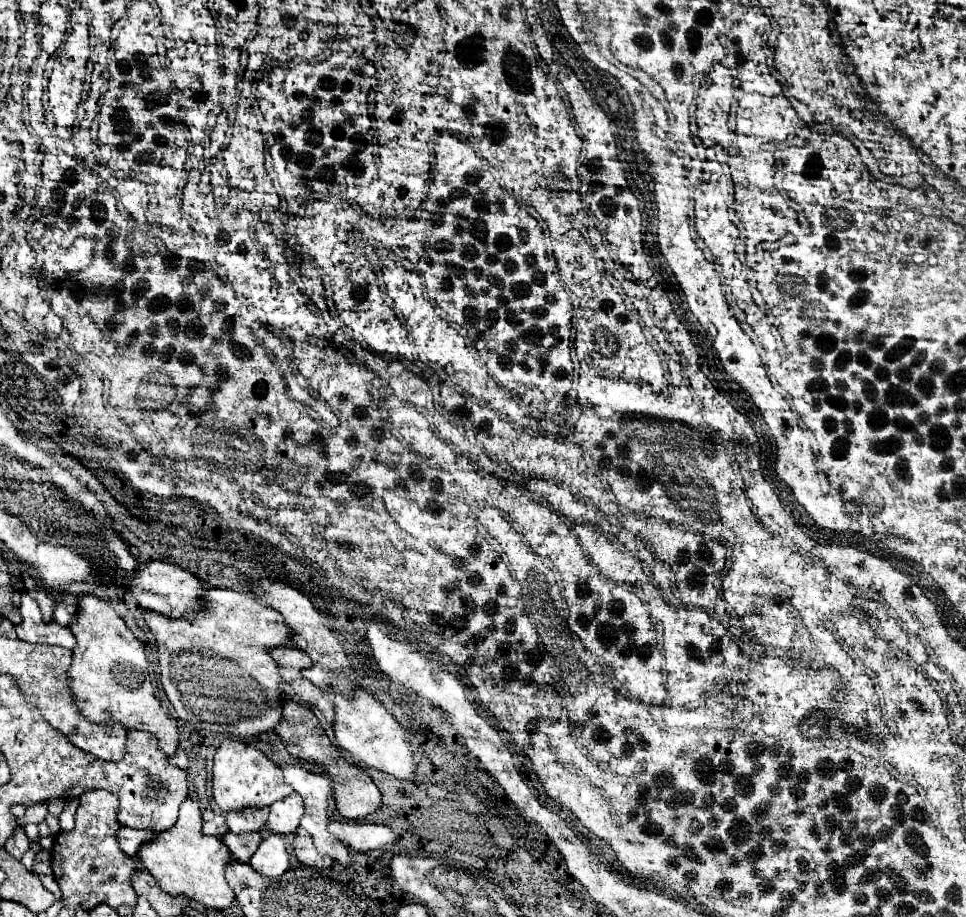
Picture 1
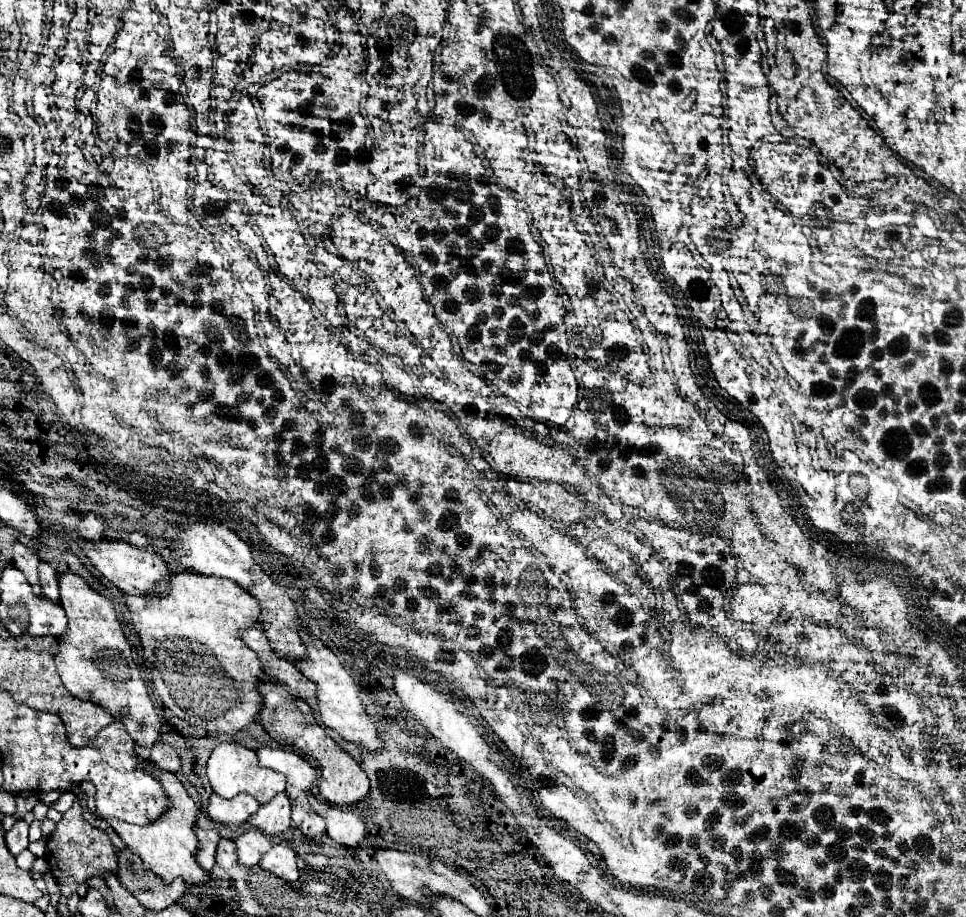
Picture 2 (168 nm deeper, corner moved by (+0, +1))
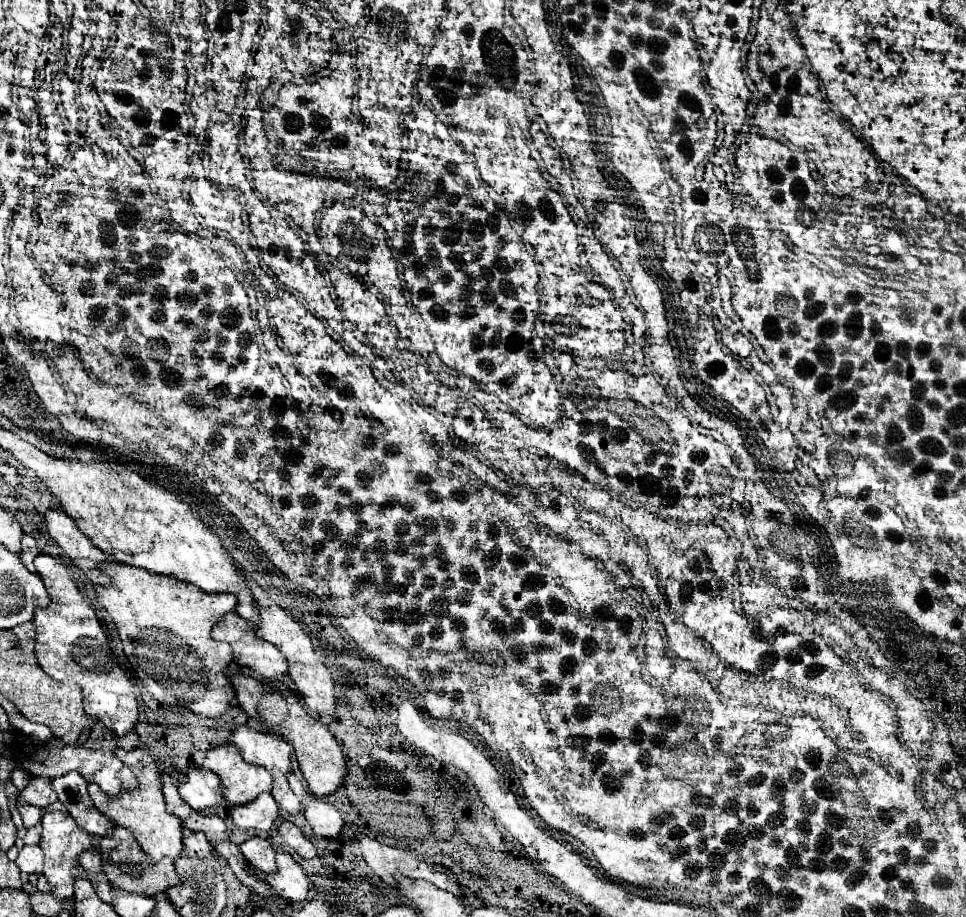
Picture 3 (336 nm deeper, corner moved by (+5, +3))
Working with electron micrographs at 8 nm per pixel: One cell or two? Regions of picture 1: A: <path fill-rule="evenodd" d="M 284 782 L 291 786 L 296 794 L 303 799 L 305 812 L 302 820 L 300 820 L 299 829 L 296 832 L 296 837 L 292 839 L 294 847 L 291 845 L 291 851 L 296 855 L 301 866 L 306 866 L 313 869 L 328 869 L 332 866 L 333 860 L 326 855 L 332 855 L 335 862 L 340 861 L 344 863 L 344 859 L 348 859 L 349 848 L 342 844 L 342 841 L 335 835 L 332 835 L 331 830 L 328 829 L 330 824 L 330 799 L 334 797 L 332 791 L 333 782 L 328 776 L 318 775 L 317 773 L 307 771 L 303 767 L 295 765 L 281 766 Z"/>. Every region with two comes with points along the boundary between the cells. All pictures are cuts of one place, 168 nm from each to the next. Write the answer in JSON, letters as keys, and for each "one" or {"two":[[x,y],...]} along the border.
{"A":{"two":[[299,828],[302,827],[307,832],[312,838],[315,847],[325,855]]}}

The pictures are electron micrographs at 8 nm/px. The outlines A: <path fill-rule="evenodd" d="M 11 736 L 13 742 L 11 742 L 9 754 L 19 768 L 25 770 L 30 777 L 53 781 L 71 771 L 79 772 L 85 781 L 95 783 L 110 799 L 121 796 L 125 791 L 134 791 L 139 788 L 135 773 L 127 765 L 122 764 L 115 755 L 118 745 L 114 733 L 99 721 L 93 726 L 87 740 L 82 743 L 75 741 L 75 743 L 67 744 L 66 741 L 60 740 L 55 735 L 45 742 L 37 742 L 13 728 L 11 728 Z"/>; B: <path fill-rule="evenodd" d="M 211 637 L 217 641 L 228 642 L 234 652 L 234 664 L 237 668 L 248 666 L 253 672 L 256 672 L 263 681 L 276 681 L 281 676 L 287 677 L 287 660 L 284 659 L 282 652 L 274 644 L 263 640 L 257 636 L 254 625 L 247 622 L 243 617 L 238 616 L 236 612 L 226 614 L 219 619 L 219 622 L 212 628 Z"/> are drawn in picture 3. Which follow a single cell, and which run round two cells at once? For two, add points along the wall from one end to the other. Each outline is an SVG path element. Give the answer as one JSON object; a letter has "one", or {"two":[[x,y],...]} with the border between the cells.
{"A":"one","B":"one"}

